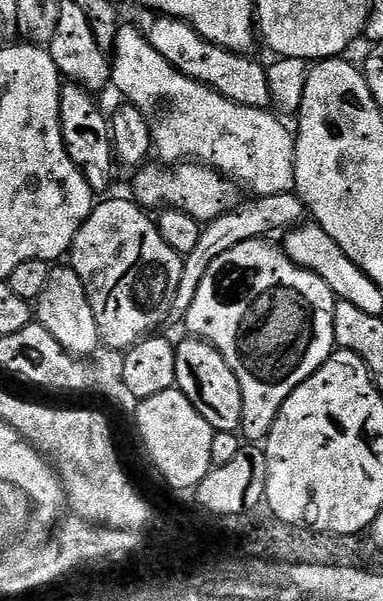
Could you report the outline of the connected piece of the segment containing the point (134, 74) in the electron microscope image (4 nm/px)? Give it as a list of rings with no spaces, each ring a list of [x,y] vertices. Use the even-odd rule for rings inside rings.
[[[119,25],[112,65],[110,80],[113,89],[118,89],[123,94],[125,101],[132,106],[138,106],[144,112],[151,112],[157,106],[166,106],[162,115],[152,122],[154,135],[153,149],[159,154],[161,161],[166,164],[177,164],[187,160],[201,162],[203,166],[211,166],[219,170],[227,178],[238,183],[239,187],[251,190],[251,195],[265,196],[268,194],[289,194],[294,190],[294,144],[295,135],[281,122],[277,113],[270,114],[269,109],[248,108],[244,104],[236,104],[218,90],[208,88],[188,76],[184,76],[148,40],[142,35],[137,25]]]

